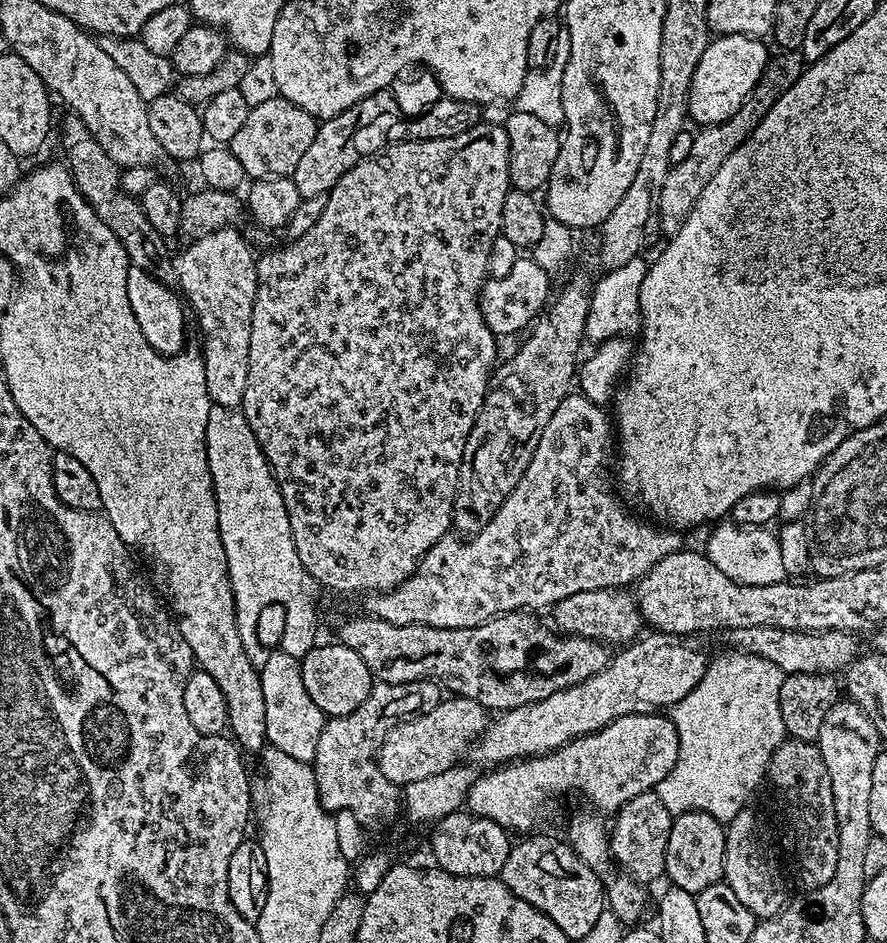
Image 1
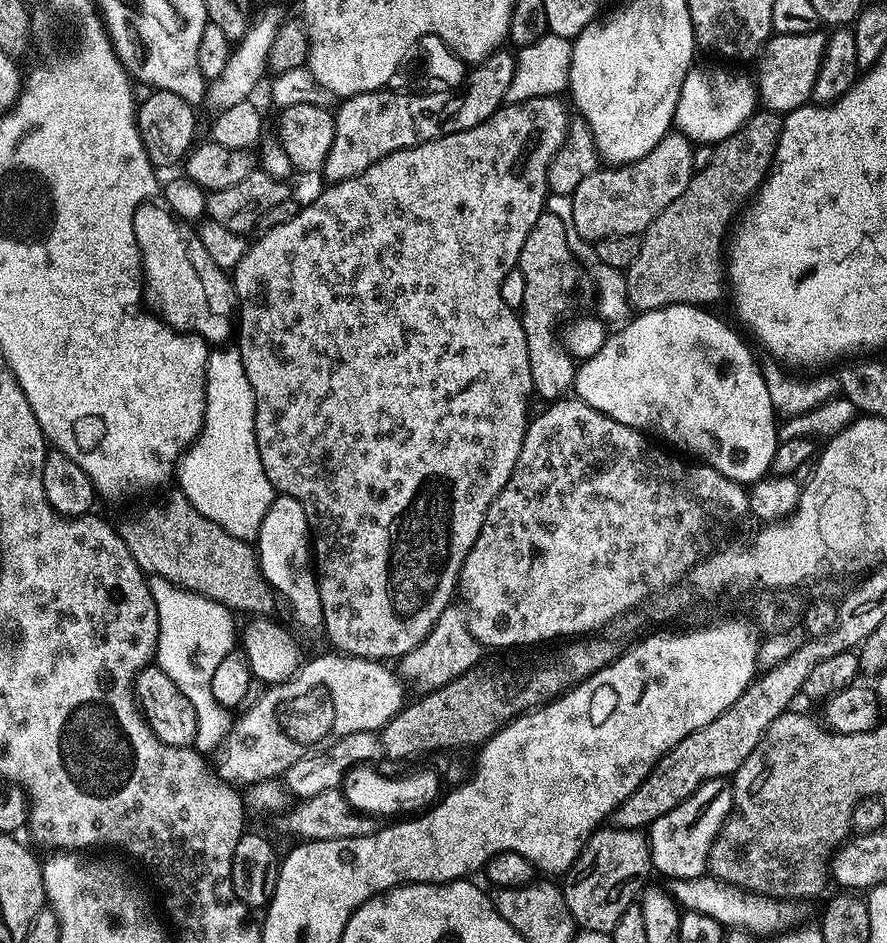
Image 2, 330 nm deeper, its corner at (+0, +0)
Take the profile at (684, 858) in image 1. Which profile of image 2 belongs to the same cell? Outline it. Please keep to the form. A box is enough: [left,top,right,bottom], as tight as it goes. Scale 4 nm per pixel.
[646,778,732,880]

